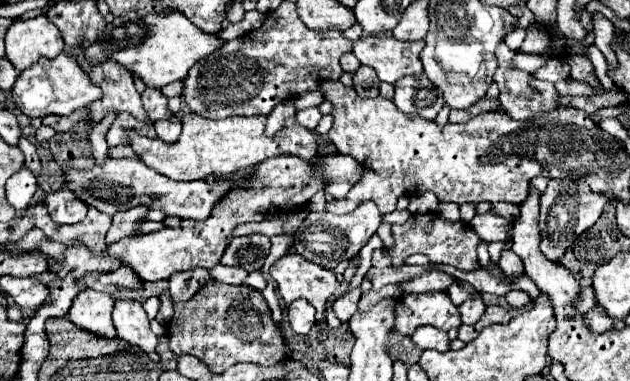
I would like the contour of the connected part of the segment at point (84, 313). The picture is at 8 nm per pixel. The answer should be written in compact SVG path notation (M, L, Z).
M84 289L72 301L68 319L82 329L90 329L96 335L116 337L116 329L112 323L112 307L114 299L108 293Z

